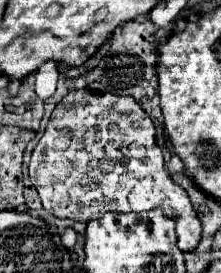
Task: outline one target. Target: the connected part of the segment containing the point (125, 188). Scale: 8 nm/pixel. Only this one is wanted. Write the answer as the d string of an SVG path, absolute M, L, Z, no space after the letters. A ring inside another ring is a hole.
M92 82L82 90L68 92L54 108L48 128L30 160L30 180L42 198L44 210L58 218L88 222L102 218L106 212L148 212L152 208L162 208L164 214L178 224L182 250L192 252L202 238L202 224L188 200L188 194L168 176L164 156L154 134L156 130L150 116L132 96L116 96L98 82Z

